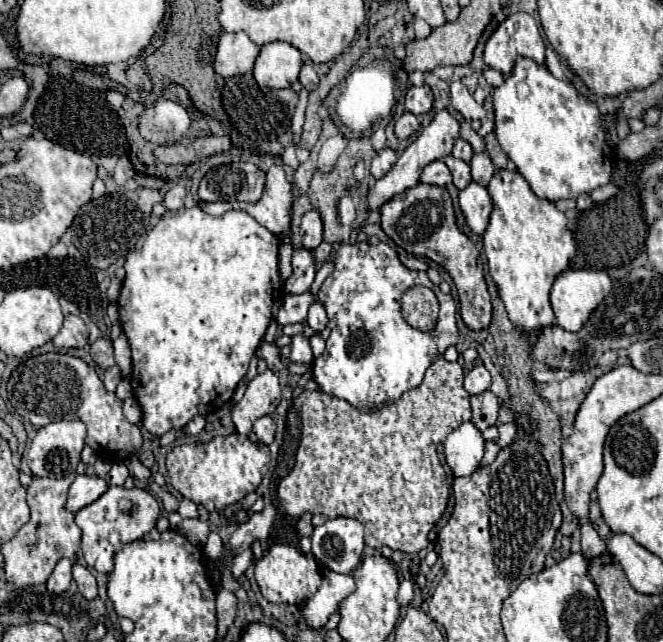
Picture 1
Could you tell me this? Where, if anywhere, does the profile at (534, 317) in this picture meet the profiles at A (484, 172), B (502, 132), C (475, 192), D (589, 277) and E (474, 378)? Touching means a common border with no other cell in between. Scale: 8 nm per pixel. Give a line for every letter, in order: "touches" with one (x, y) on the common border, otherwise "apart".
A: touches (490, 178)
B: touches (529, 186)
C: touches (491, 209)
D: touches (549, 293)
E: apart

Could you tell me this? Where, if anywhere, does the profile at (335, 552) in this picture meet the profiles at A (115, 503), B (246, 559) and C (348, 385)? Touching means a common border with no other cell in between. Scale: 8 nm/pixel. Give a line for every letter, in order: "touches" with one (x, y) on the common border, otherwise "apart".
A: apart
B: apart
C: apart

